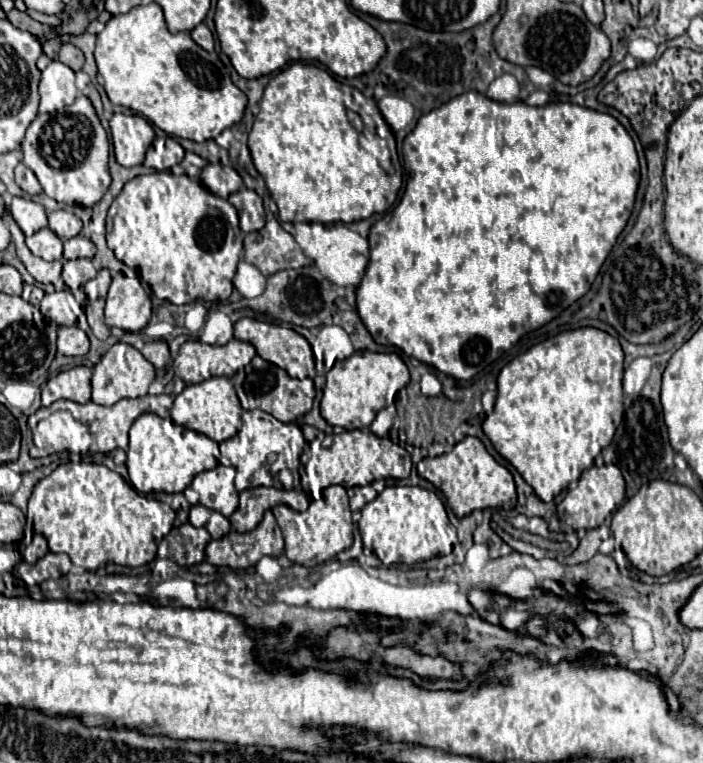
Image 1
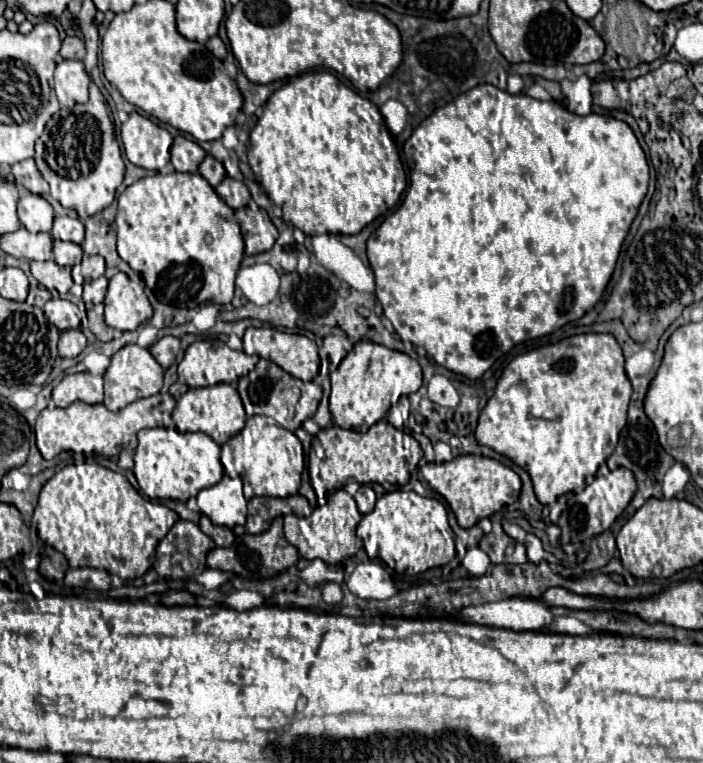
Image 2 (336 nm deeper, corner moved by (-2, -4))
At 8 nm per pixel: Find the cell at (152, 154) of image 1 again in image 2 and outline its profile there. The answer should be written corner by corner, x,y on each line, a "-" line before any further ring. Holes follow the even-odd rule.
178,136
172,144
172,164
178,172
196,172
198,164
204,160
206,152
192,140

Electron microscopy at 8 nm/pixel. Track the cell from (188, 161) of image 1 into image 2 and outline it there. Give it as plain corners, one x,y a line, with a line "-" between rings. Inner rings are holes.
210,154
202,160
202,164
198,166
198,172
208,180
208,184
210,184
210,186
218,186
218,184
220,184
220,180
226,176
224,166
222,166
216,158
212,158

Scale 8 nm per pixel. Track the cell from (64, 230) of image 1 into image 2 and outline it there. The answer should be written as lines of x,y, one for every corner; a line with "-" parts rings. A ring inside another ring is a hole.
56,216
54,218
54,228
52,228
52,238
82,244
82,240
84,240
84,224
78,218

